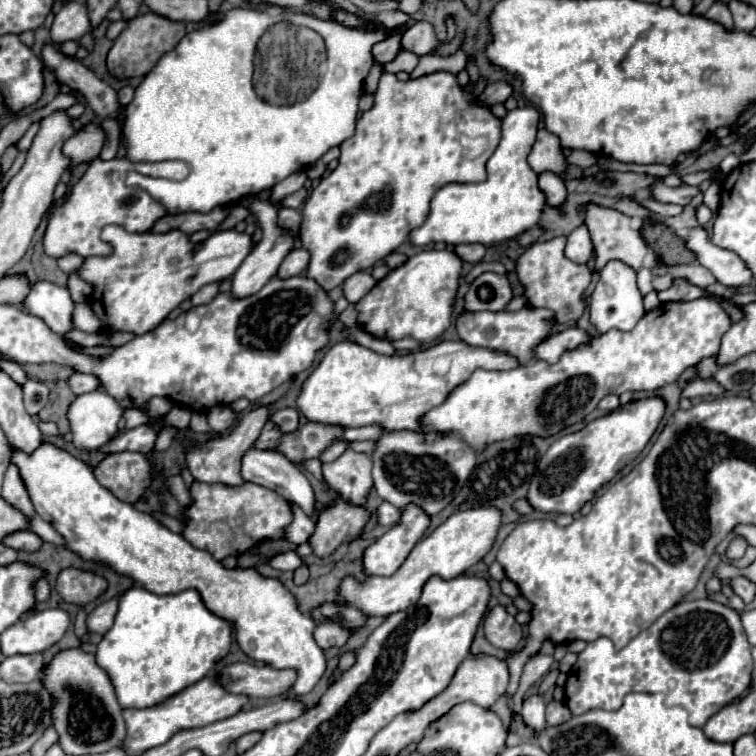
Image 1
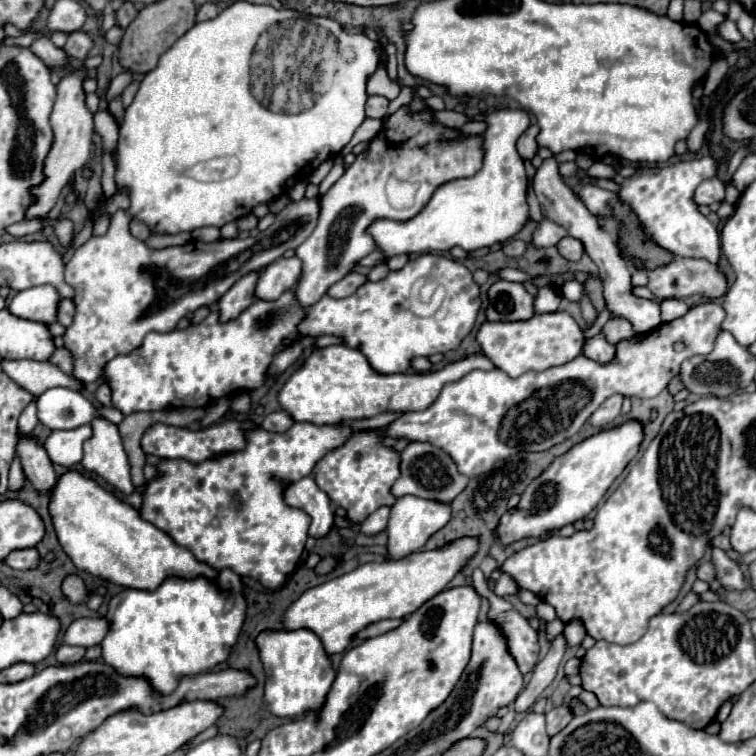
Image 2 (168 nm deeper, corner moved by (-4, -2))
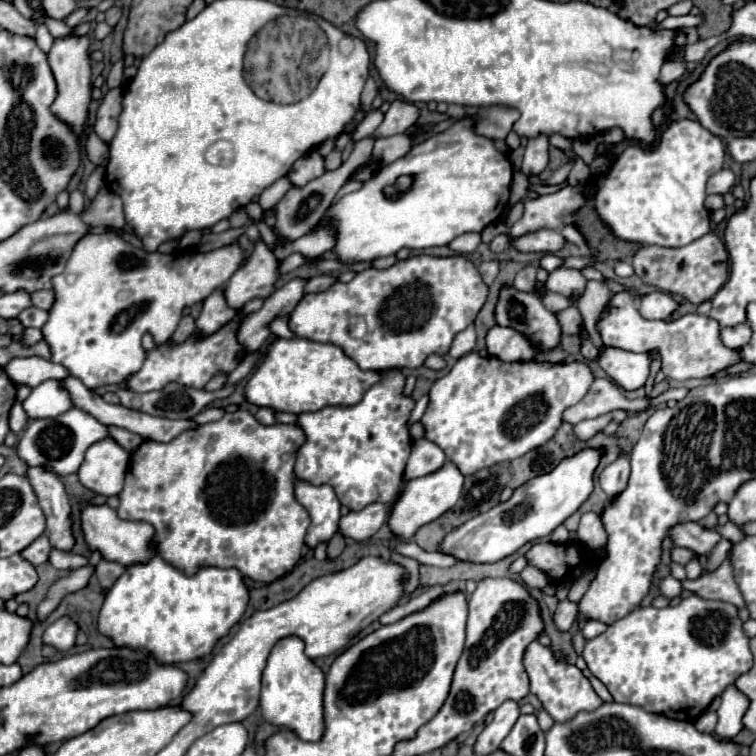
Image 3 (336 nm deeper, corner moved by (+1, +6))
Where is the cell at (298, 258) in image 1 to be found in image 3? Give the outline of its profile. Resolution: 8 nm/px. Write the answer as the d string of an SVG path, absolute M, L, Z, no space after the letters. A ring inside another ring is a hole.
M254 247L250 261L240 267L224 285L224 299L232 309L240 309L256 297L270 297L278 279L278 259L272 249Z

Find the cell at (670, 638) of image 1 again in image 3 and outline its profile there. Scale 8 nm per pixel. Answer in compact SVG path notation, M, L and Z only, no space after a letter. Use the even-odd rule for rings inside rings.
M696 595L682 599L674 607L640 607L624 619L608 625L596 639L586 641L582 657L588 669L608 687L614 701L638 705L650 713L660 713L680 721L696 721L706 707L740 675L752 667L748 637L742 631L742 621L734 605L724 601L708 601Z

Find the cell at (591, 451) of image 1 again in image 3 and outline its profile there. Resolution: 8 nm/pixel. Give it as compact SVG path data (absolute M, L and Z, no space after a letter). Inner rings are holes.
M584 449L568 459L564 459L554 471L548 475L540 475L514 489L514 495L506 503L498 503L486 513L480 513L466 521L464 525L450 531L438 551L444 555L452 555L458 561L470 563L496 563L514 555L522 545L542 539L550 535L564 519L568 519L592 493L594 469L598 467L602 449Z

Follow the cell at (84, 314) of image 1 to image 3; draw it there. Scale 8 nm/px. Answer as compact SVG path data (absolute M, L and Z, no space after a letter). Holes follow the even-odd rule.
M36 291L30 295L32 305L38 309L50 309L54 303L54 293L52 291Z

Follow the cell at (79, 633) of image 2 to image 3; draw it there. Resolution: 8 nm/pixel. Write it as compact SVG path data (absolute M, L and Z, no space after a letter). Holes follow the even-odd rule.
M60 617L58 621L46 627L42 641L44 645L50 645L58 651L68 651L70 647L74 647L76 631L78 631L78 625L70 617Z

